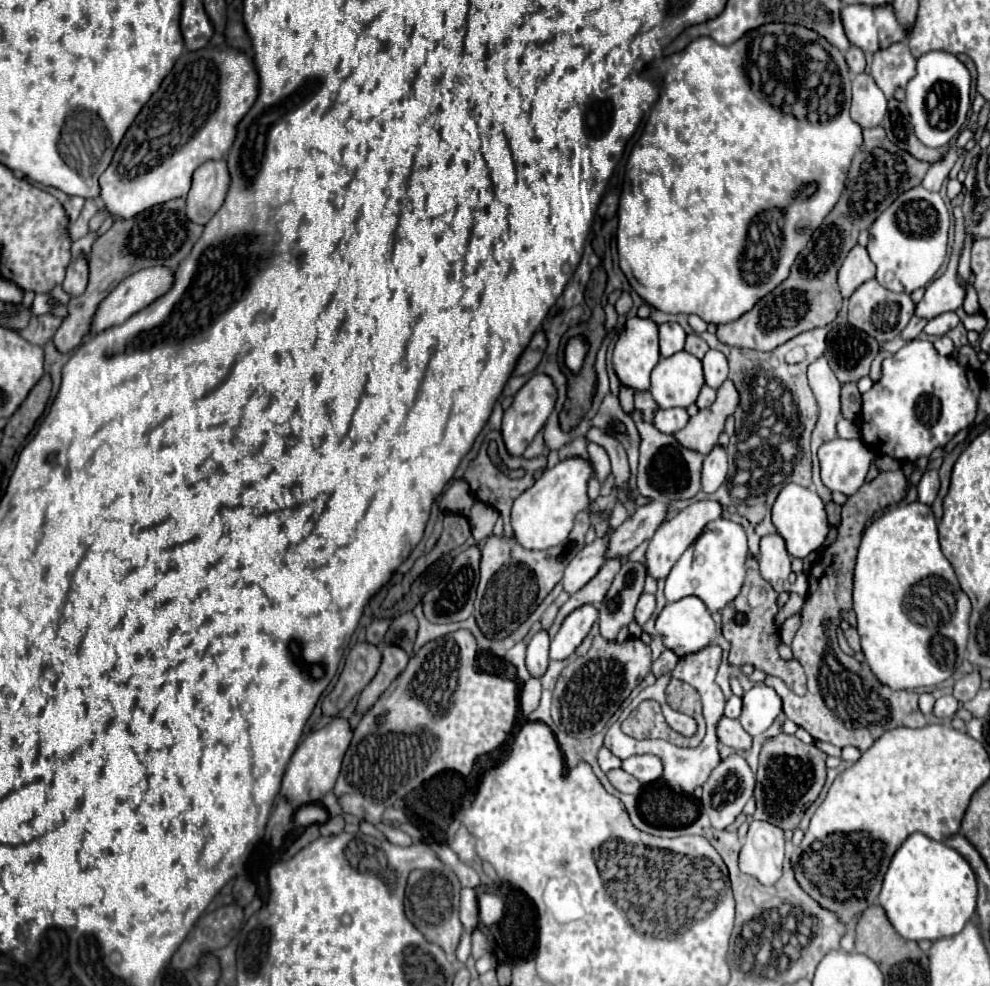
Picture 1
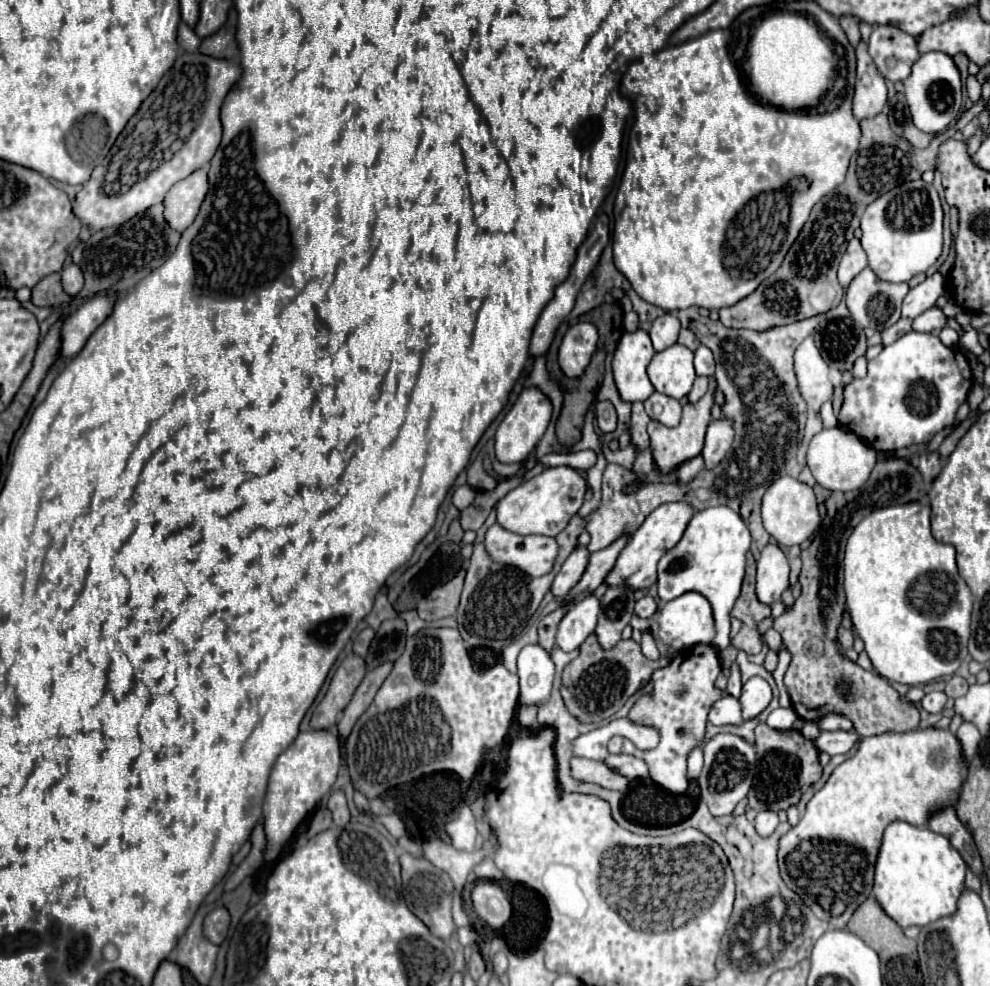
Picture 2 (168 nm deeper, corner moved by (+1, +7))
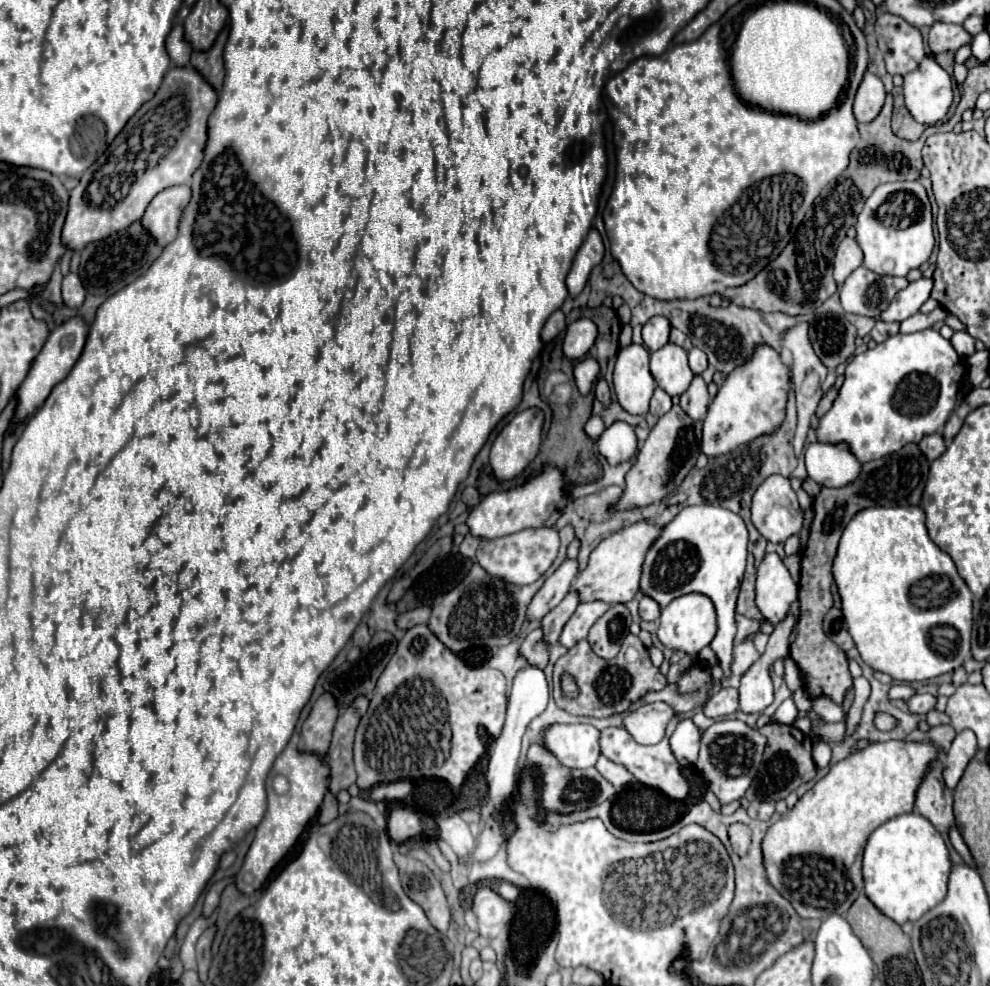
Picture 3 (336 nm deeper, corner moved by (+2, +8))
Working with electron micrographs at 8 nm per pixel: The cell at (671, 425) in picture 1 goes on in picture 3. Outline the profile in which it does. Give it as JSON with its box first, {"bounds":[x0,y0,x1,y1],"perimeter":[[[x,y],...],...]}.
{"bounds":[650,387,672,417],"perimeter":[[[658,387],[658,389],[654,391],[654,395],[652,395],[652,401],[650,401],[650,413],[652,413],[654,417],[662,417],[662,415],[666,415],[670,409],[672,409],[672,397]]]}

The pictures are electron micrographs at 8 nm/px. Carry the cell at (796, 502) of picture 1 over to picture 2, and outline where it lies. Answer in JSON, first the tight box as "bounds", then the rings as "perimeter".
{"bounds":[761,476,819,546],"perimeter":[[[781,476],[773,486],[763,496],[761,504],[761,518],[765,530],[777,540],[779,546],[793,546],[793,544],[803,544],[819,526],[819,512],[817,512],[817,502],[813,488],[807,484],[801,484],[797,478],[791,476]]]}

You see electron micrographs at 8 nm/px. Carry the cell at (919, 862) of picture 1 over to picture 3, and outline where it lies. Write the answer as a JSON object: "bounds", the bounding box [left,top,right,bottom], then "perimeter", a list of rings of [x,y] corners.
{"bounds":[864,813,952,925],"perimeter":[[[920,813],[898,815],[880,825],[864,849],[864,891],[866,897],[898,925],[918,921],[924,913],[940,905],[948,893],[952,859],[946,841],[936,827]]]}

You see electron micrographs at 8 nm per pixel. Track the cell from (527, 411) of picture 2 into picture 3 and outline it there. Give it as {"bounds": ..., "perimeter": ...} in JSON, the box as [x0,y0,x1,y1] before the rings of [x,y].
{"bounds":[490,407,544,479],"perimeter":[[[530,407],[526,411],[520,411],[514,415],[514,419],[498,433],[498,437],[492,443],[490,451],[490,467],[494,477],[498,479],[514,479],[520,475],[528,463],[536,457],[540,449],[540,439],[542,439],[542,427],[544,427],[544,413],[538,407]]]}

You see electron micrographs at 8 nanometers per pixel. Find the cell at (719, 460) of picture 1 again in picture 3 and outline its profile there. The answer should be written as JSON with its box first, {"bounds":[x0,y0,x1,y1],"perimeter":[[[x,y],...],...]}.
{"bounds":[702,345,790,457],"perimeter":[[[760,345],[752,361],[728,375],[724,385],[718,389],[718,395],[712,399],[708,413],[704,417],[704,437],[702,453],[708,457],[724,455],[736,449],[740,443],[748,443],[754,437],[774,431],[784,419],[784,401],[788,391],[790,367],[782,363],[780,355],[768,347]]]}

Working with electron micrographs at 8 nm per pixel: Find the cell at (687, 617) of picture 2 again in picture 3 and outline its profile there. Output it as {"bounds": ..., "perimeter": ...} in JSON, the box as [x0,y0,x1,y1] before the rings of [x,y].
{"bounds":[658,593,716,655],"perimeter":[[[702,593],[682,595],[662,609],[658,639],[664,647],[684,651],[688,655],[698,655],[706,645],[710,645],[714,635],[716,635],[716,611],[712,601],[708,601],[708,597],[704,597]]]}

